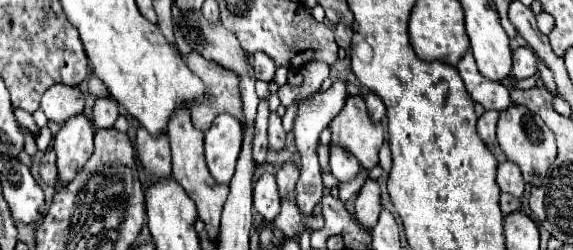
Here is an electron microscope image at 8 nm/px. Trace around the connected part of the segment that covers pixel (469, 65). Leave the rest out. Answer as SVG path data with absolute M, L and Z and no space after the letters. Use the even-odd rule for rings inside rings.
M466 52L462 56L462 60L458 62L456 68L474 102L480 102L486 110L504 110L504 108L512 106L508 88L500 82L488 80L486 76L482 76L480 70L476 68L476 60L470 52Z

